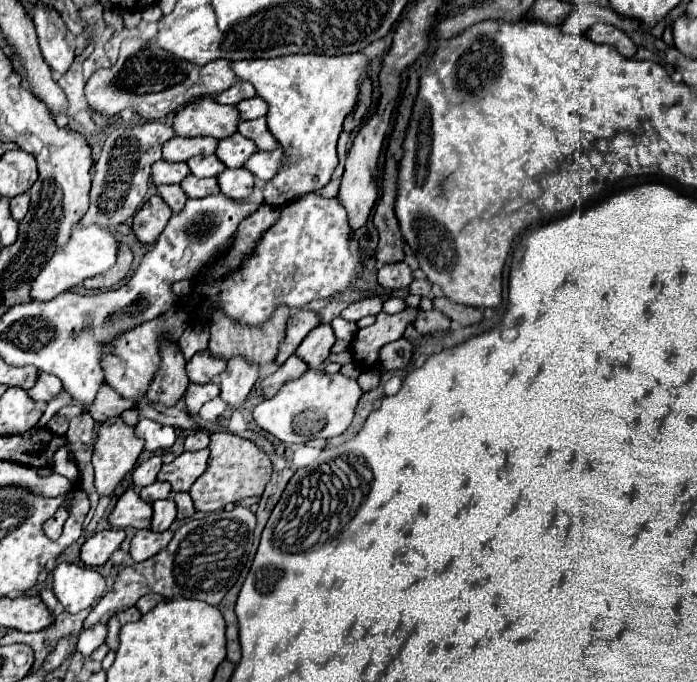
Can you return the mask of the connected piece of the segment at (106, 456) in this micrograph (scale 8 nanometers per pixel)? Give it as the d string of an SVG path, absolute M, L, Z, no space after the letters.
M114 417L114 419L108 419L102 423L96 445L94 445L94 453L92 453L92 465L94 465L94 473L96 473L94 485L96 485L96 491L100 497L110 497L114 493L114 489L122 483L122 479L134 469L142 449L144 449L142 439L138 439L134 435L134 427L126 425L120 417Z

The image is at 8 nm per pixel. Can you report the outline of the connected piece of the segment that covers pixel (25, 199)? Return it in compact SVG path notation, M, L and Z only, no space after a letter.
M22 193L22 195L18 195L18 197L12 197L12 199L10 199L12 217L14 217L16 221L22 221L24 215L26 215L26 211L28 211L28 205L30 205L28 193Z

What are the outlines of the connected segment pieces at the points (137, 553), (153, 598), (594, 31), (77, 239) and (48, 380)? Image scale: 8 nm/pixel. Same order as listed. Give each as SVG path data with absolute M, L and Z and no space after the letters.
M140 529L132 539L132 547L130 547L132 559L140 563L154 557L158 551L162 551L170 543L172 535L174 535L172 531L154 533L152 529Z
M152 593L152 595L146 595L146 597L138 599L136 607L138 607L138 609L142 609L144 613L148 613L150 609L154 609L154 607L156 607L156 603L158 603L158 601L164 601L164 597L162 597L162 595L154 595L154 593Z
M596 23L588 29L586 33L588 39L592 39L594 43L600 43L600 45L612 45L612 47L618 47L618 51L622 55L630 55L634 57L636 53L636 45L634 41L630 39L628 33L620 31L618 27L610 25L610 23Z
M98 225L74 227L68 245L62 251L56 251L56 255L38 273L38 279L34 279L32 299L50 301L52 297L80 285L84 279L102 275L114 267L116 257L118 257L118 239L108 227L98 227Z
M40 371L38 383L34 385L34 389L28 391L28 395L30 395L38 405L46 405L50 399L54 399L56 395L60 395L62 391L64 391L64 387L62 387L62 383L60 383L58 377Z

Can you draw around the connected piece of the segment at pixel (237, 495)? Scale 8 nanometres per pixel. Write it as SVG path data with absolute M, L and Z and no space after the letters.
M212 433L208 449L210 449L208 469L190 489L196 511L204 513L220 511L228 503L264 493L264 487L272 477L272 461L254 441L236 437L232 433Z

